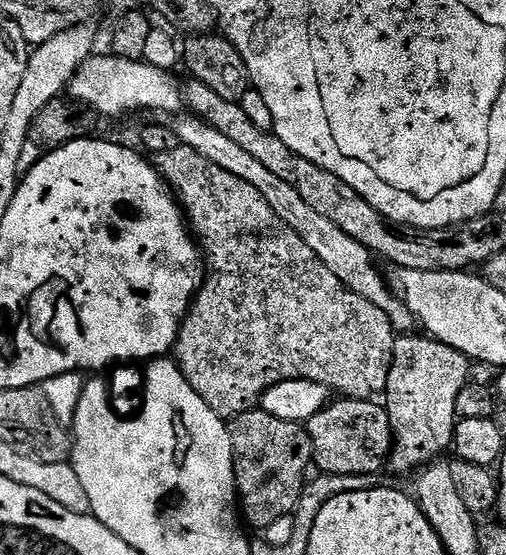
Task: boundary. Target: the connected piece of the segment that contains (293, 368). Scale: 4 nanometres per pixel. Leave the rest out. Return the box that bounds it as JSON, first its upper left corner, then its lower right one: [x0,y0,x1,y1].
[154,146,398,420]

